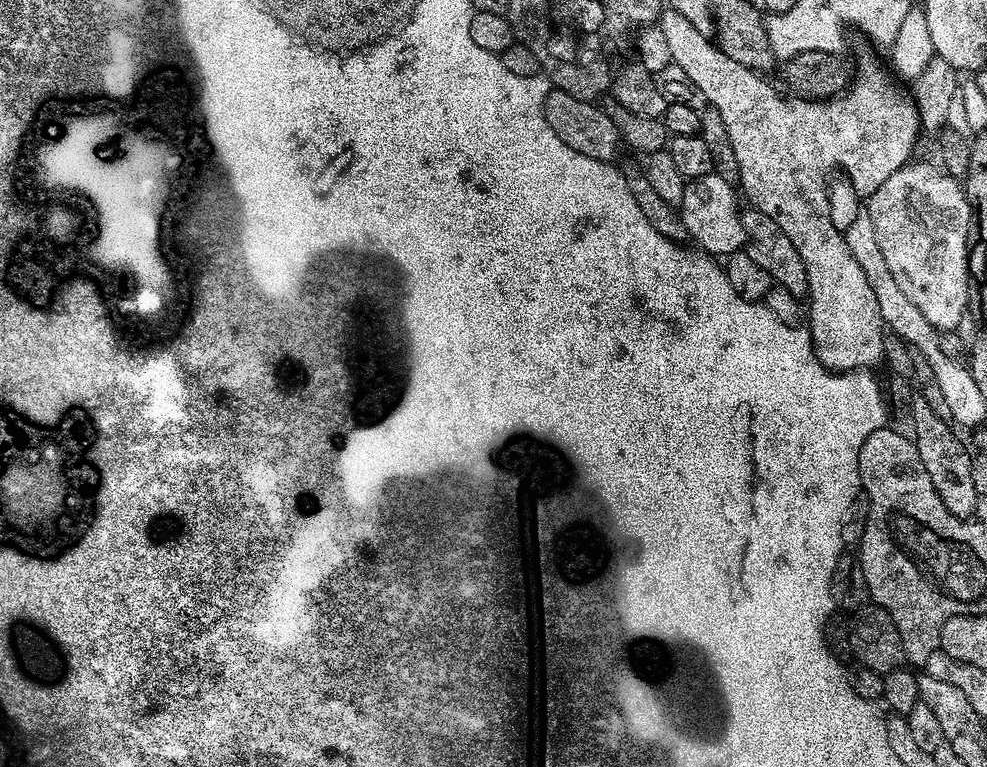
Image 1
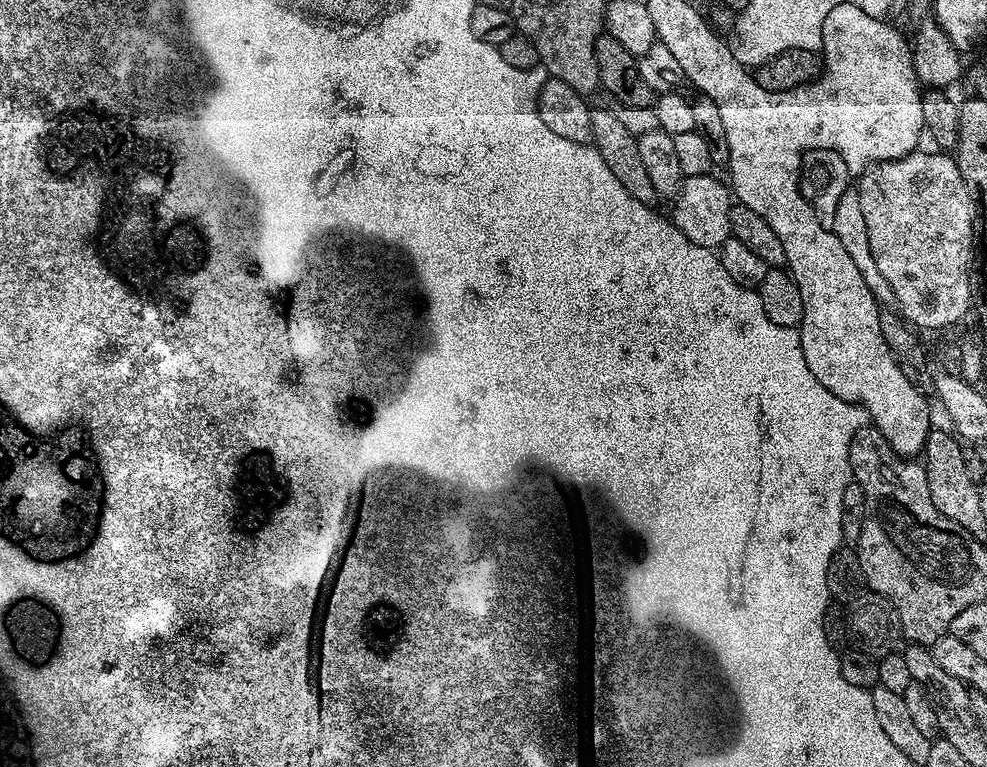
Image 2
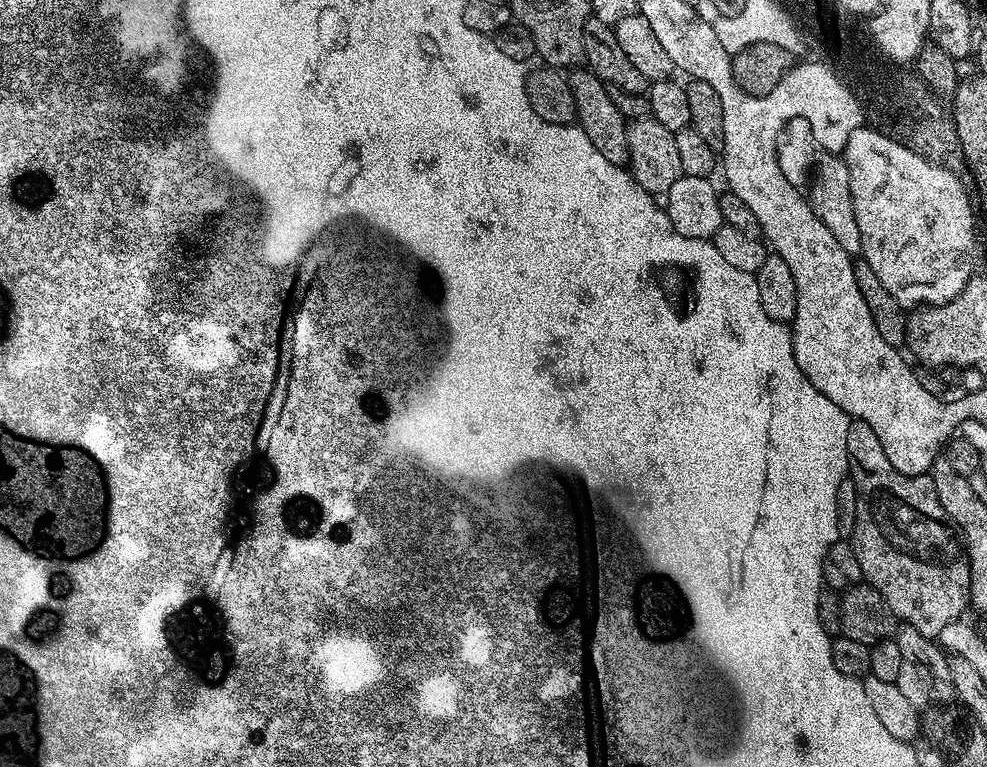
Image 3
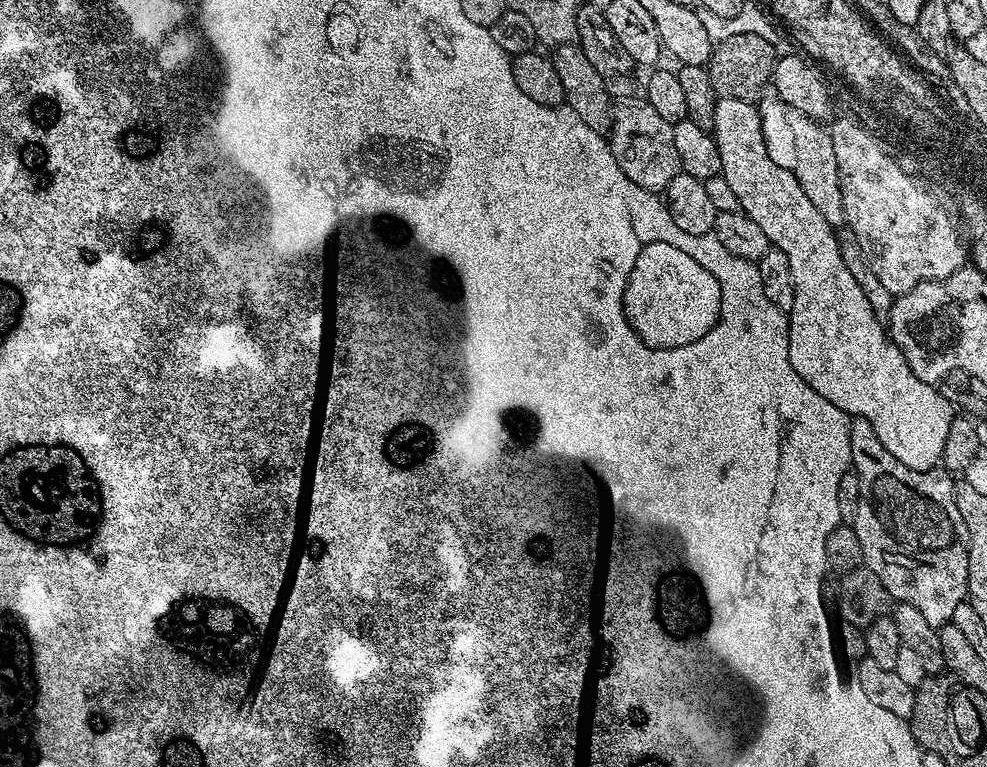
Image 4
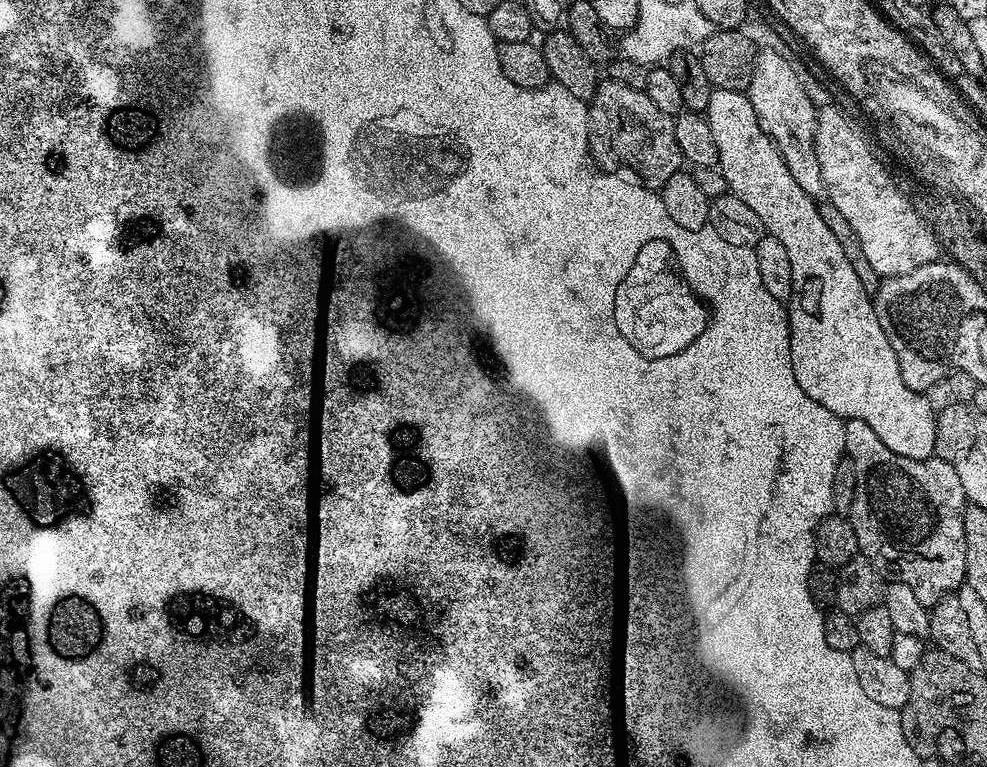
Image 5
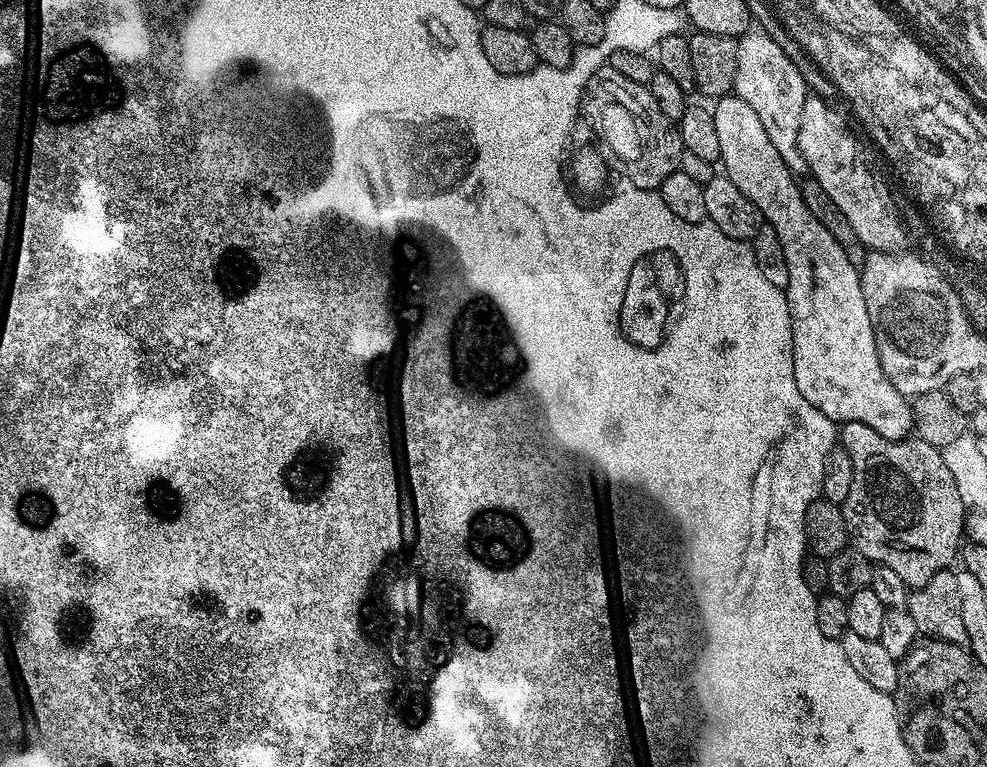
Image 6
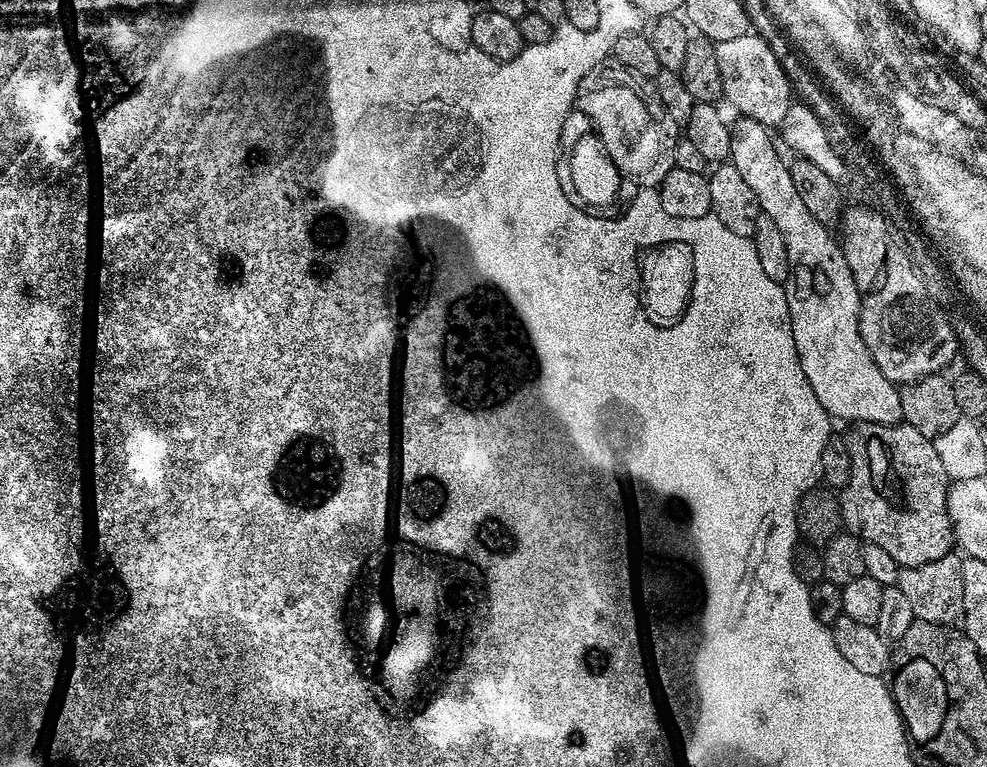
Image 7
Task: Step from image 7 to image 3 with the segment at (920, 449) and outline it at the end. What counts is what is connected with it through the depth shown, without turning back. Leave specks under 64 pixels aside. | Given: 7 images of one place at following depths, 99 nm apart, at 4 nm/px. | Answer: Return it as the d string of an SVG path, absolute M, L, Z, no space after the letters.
M853 419L849 423L848 429L846 430L846 454L848 455L850 478L855 482L856 489L858 490L858 514L856 515L856 521L850 533L850 543L856 550L858 572L864 575L861 577L867 583L880 591L882 598L886 598L886 602L890 606L892 613L896 616L897 621L903 622L909 628L918 630L923 636L939 637L940 631L944 627L950 626L950 622L959 620L965 615L964 607L967 609L970 604L968 596L970 594L971 578L968 551L964 549L964 542L956 525L952 523L952 519L948 517L946 510L942 510L942 502L938 502L936 483L932 480L931 475L928 474L923 476L907 476L898 470L894 470L894 466L882 446L882 442L878 442L878 434L874 434L874 430L870 430L870 426L864 420Z

